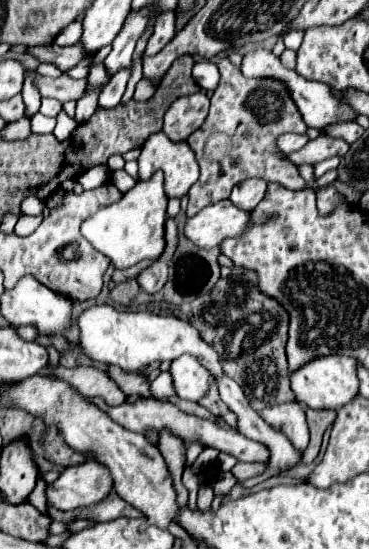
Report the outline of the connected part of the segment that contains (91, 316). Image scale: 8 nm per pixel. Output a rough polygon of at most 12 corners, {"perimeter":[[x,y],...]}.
{"perimeter":[[92,306],[80,350],[124,372],[192,354],[220,378],[218,354],[176,316]]}

